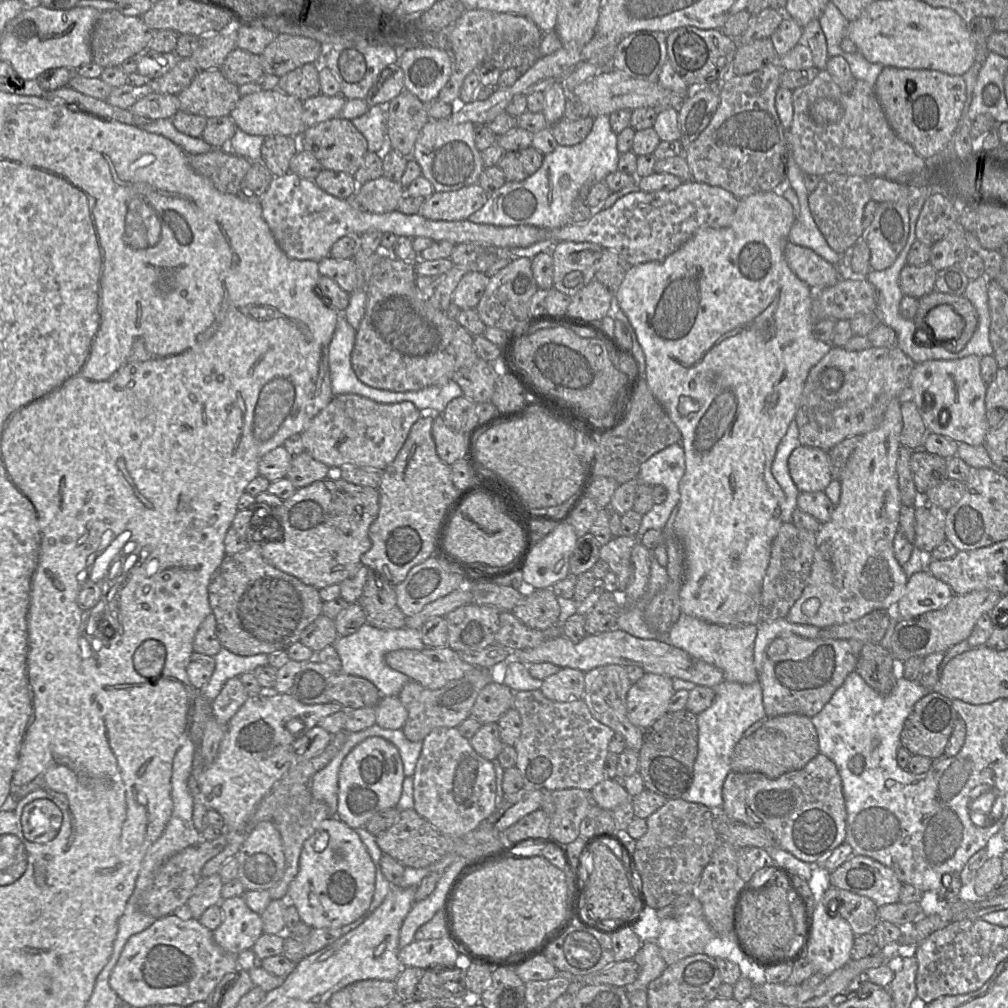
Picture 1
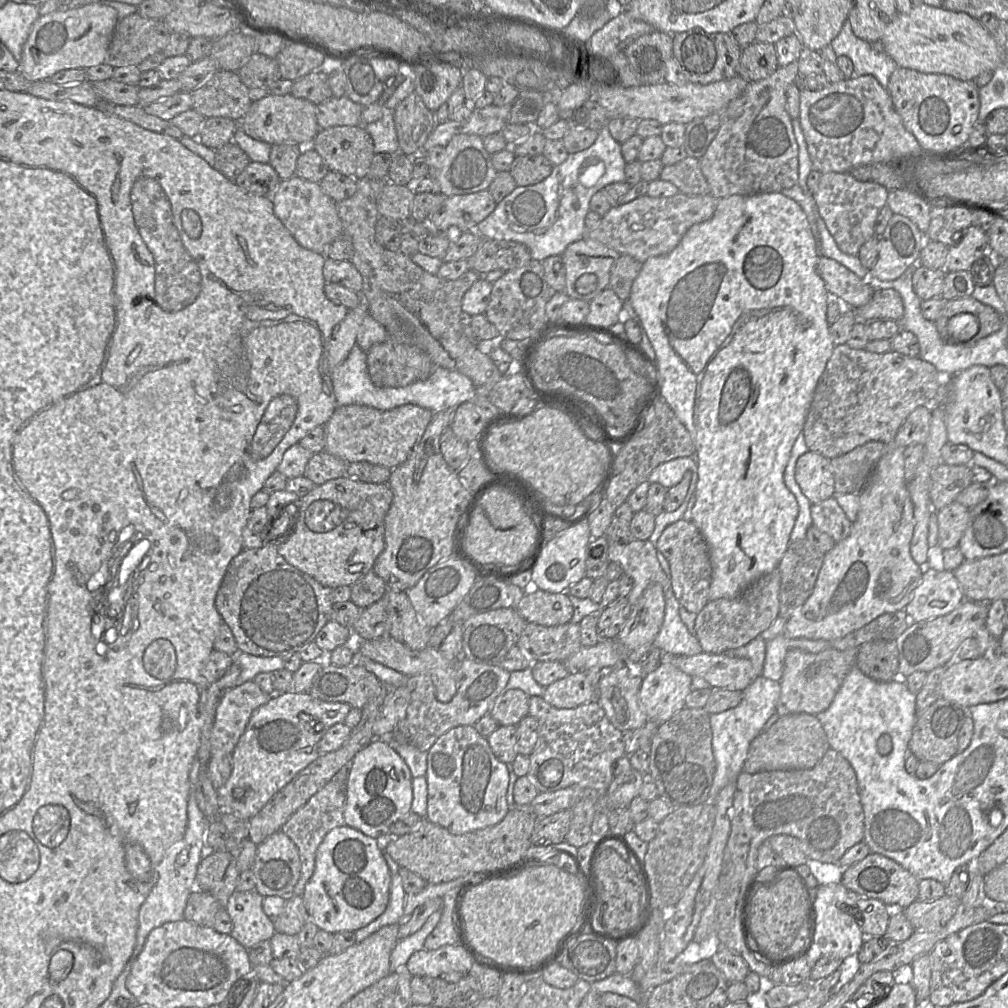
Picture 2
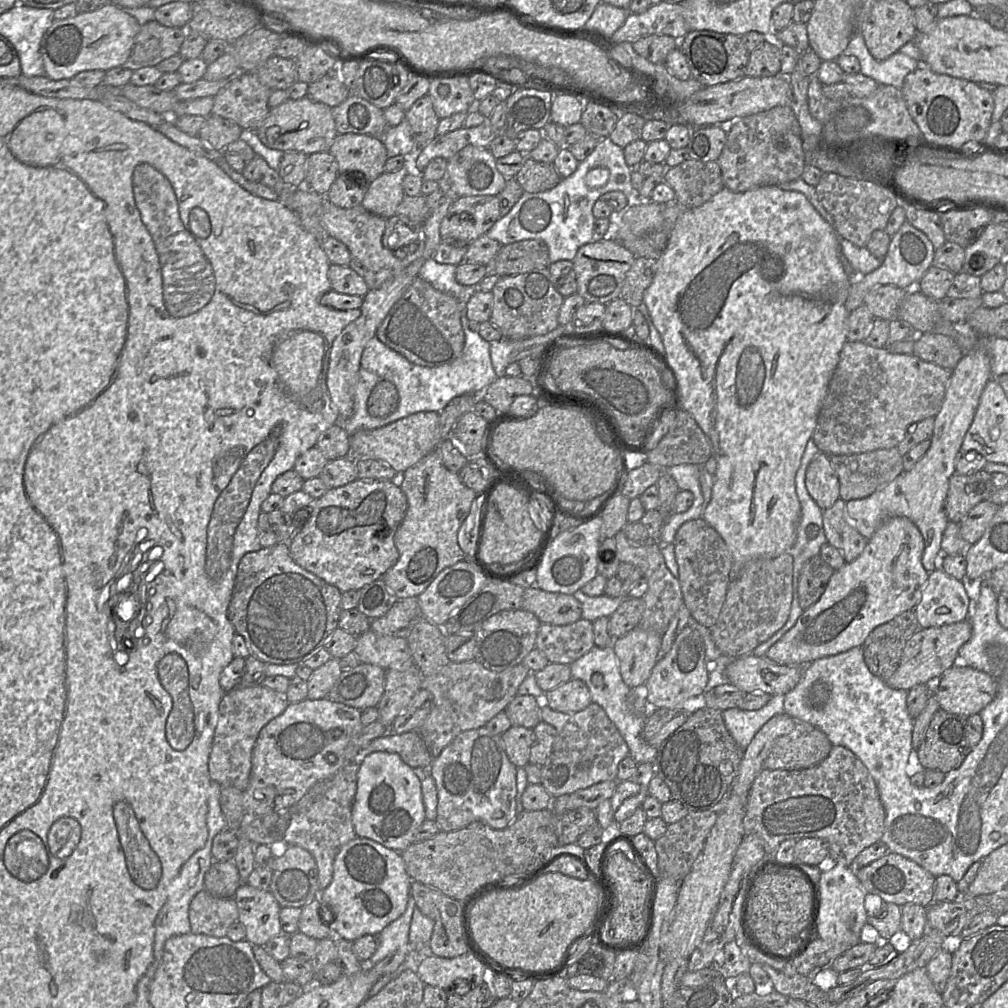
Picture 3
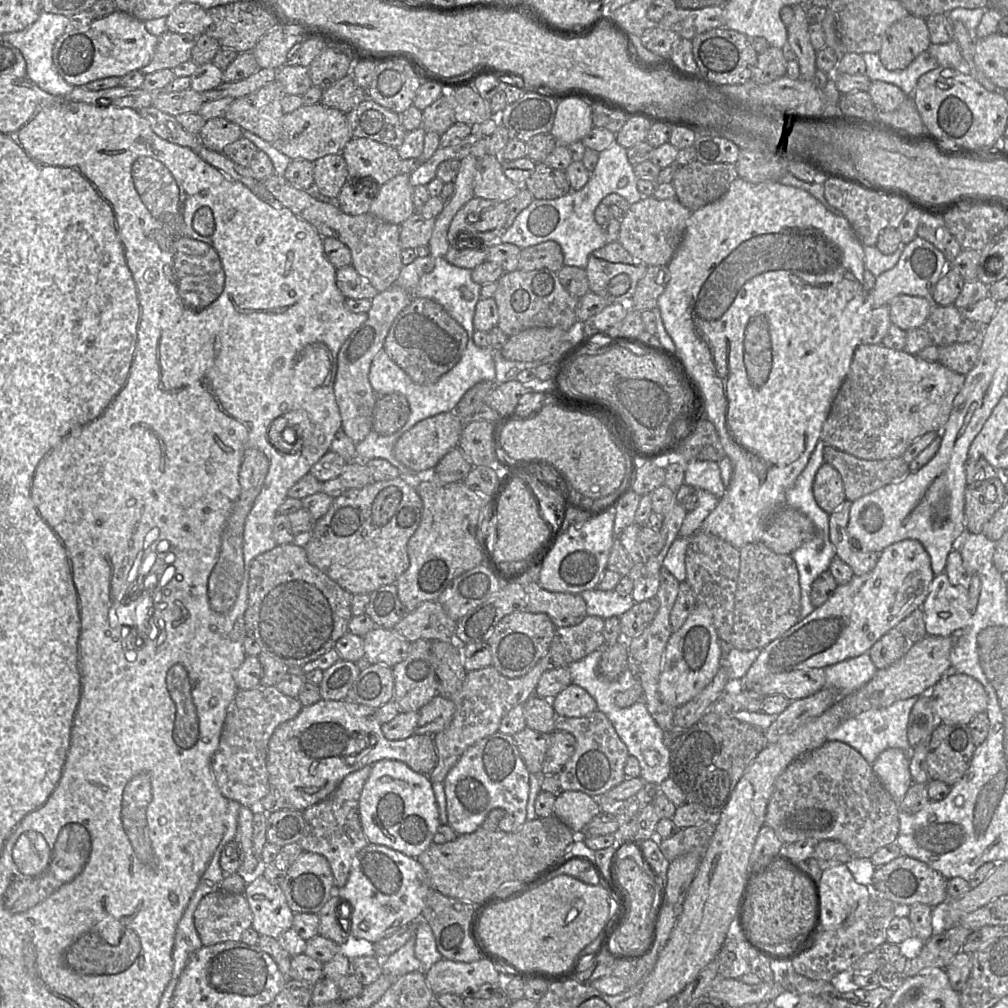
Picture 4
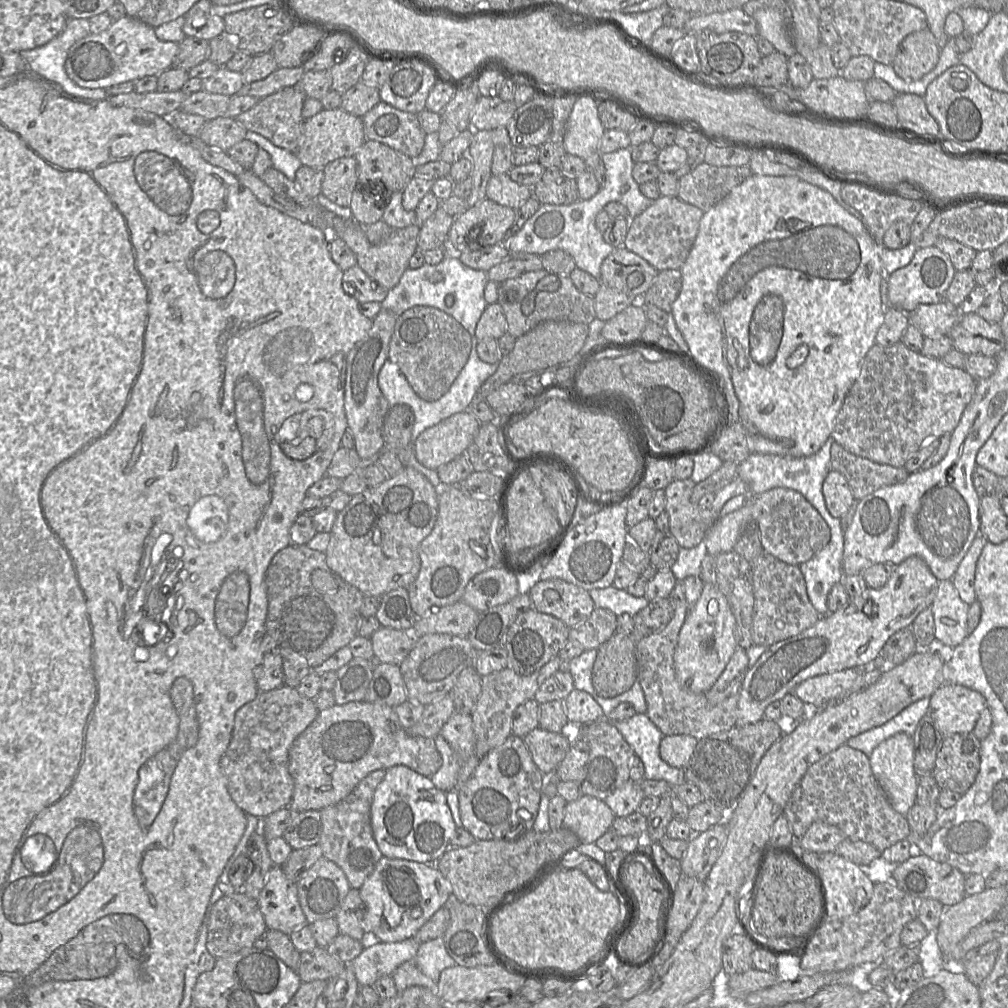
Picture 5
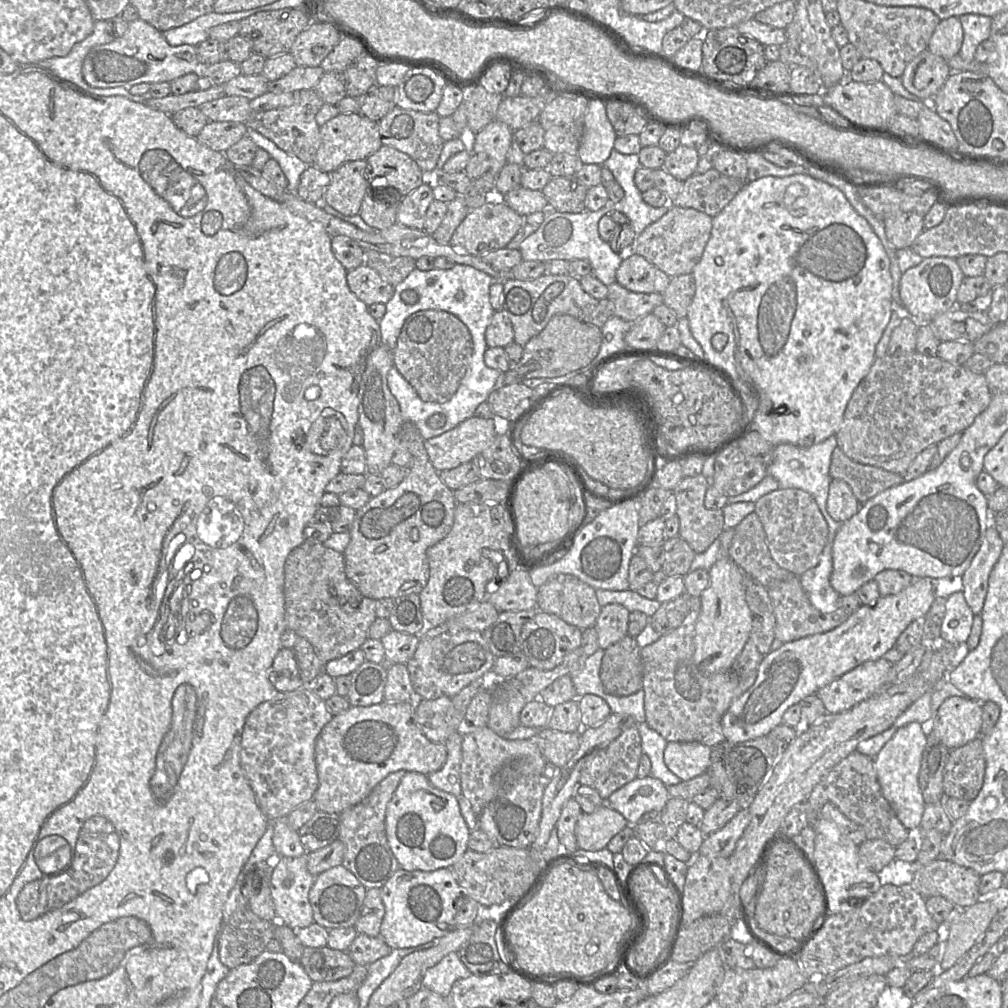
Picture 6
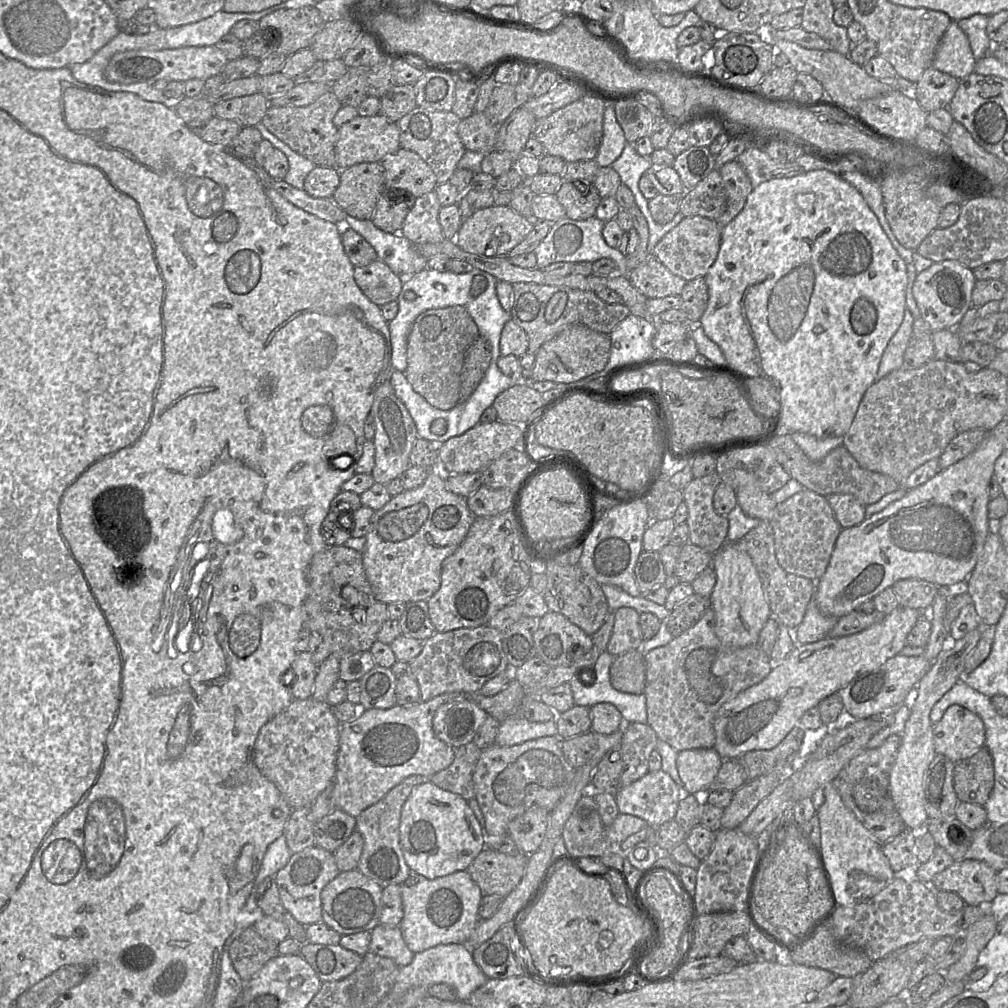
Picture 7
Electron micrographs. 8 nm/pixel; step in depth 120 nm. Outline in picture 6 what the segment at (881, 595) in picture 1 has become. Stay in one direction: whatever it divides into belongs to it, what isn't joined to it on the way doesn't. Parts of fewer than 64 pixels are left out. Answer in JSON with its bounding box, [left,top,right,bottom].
[722,577,935,742]

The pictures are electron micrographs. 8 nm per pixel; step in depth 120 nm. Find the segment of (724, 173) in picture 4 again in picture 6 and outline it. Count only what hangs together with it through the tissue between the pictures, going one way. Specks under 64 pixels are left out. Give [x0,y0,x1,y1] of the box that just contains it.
[673,168,746,217]

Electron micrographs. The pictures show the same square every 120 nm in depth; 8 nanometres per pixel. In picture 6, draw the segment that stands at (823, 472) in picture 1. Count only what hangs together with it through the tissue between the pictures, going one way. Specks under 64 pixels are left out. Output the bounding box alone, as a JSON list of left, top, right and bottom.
[827,479,861,523]

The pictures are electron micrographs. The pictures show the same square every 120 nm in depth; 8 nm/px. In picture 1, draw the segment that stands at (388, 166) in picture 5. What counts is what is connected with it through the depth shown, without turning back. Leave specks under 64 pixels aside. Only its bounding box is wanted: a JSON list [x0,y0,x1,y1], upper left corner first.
[298,117,368,176]

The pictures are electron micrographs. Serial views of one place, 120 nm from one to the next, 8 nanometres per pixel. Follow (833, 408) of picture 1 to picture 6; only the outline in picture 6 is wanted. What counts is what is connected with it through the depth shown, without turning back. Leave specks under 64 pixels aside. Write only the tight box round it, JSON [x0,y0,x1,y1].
[836,351,992,473]

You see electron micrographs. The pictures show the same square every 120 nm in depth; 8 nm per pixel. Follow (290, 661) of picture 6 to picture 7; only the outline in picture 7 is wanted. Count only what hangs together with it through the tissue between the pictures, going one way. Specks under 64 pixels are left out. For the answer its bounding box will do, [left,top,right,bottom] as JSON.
[282,652,318,700]

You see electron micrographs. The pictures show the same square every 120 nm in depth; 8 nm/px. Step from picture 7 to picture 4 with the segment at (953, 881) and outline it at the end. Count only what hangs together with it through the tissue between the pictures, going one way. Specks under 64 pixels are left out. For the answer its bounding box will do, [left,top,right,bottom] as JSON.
[873,855,947,907]

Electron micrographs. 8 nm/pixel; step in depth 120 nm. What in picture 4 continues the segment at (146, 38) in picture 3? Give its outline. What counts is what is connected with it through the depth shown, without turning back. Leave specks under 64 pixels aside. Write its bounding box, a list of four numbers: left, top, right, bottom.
[139,30,198,75]

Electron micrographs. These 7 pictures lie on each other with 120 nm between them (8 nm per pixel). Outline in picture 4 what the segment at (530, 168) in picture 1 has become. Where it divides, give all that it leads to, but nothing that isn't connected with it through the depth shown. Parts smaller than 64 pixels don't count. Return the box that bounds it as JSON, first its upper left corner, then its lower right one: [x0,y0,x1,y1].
[522,163,572,199]

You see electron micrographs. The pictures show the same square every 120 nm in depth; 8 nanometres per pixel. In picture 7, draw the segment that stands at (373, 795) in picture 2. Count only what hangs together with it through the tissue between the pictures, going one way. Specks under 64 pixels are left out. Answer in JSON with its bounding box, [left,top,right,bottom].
[400,782,485,879]

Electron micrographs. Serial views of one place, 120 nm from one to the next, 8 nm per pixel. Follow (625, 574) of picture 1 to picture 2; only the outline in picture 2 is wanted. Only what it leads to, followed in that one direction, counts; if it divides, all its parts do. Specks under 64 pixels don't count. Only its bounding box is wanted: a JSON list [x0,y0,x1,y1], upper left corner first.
[608,539,671,605]

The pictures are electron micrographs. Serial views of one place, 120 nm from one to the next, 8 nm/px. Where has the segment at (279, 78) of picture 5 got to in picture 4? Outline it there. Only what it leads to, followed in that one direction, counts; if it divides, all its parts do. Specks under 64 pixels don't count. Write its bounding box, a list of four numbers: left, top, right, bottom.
[202,69,277,101]

